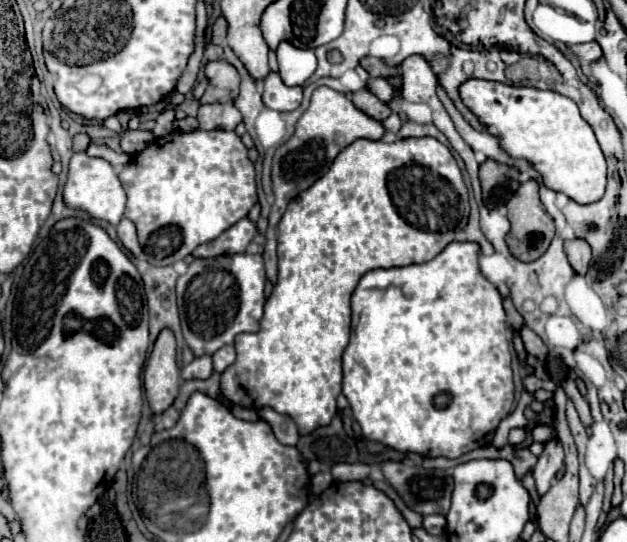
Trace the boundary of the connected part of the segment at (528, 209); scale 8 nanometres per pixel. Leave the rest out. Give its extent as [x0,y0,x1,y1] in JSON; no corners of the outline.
[506,180,554,262]

